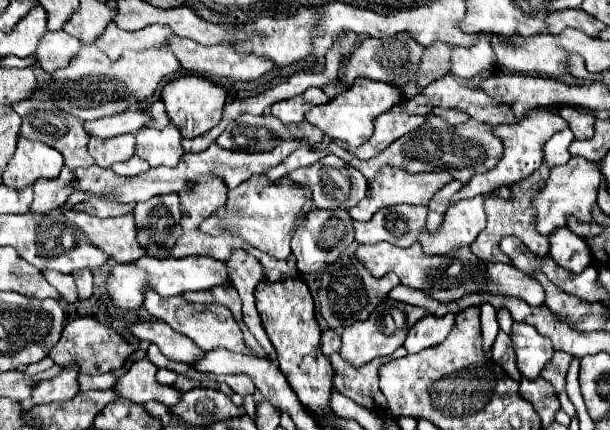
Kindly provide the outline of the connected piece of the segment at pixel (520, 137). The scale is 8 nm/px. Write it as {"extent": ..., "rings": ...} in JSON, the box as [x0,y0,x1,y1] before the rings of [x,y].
{"extent":[451,109,567,203],"rings":[[[533,109],[531,113],[527,113],[527,117],[521,119],[521,123],[511,123],[511,125],[497,125],[493,131],[497,133],[497,137],[503,141],[503,157],[497,163],[495,169],[491,169],[483,174],[475,175],[467,184],[463,185],[463,189],[459,189],[459,193],[455,193],[455,197],[451,197],[451,203],[457,203],[461,199],[471,199],[477,195],[485,195],[485,193],[495,193],[501,185],[509,185],[509,183],[517,183],[525,177],[529,177],[535,169],[539,169],[541,161],[543,161],[543,145],[545,141],[567,127],[567,121],[555,113],[543,111],[543,109]]]}

